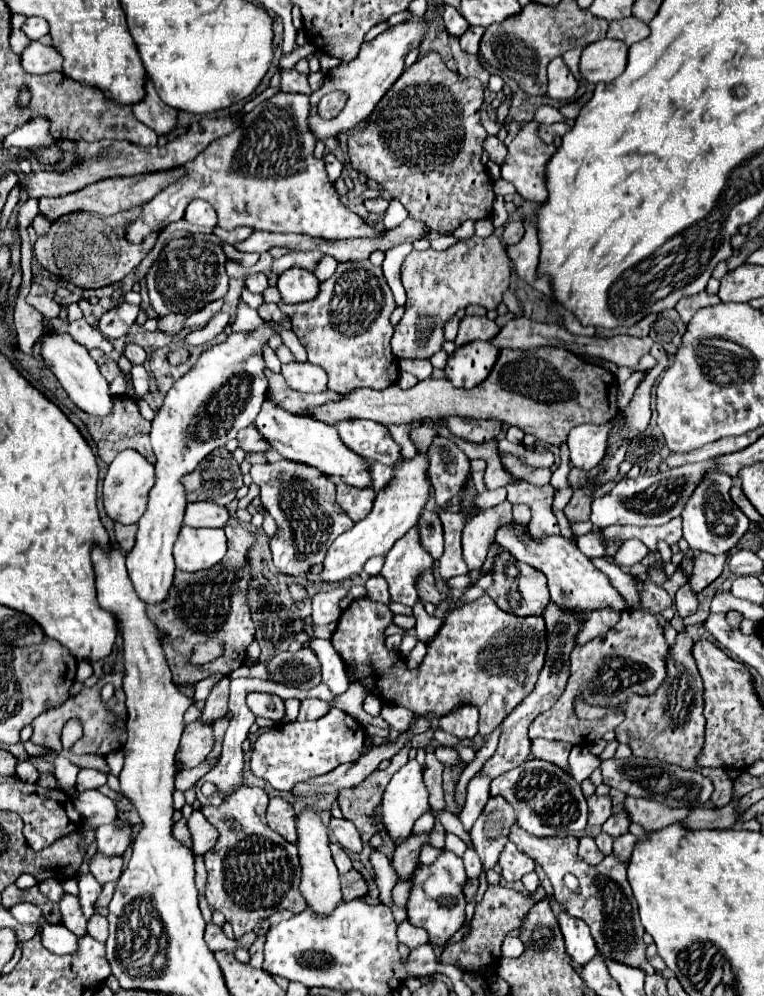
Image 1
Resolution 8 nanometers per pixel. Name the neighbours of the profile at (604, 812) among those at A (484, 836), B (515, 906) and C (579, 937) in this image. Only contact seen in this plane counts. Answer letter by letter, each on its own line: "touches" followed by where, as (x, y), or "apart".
A: apart
B: apart
C: apart

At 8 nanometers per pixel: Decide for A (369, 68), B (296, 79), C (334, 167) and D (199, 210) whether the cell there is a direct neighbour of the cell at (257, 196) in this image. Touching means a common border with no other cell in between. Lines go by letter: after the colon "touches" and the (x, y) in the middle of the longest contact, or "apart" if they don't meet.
A: touches (308, 119)
B: touches (295, 92)
C: touches (326, 172)
D: touches (205, 201)

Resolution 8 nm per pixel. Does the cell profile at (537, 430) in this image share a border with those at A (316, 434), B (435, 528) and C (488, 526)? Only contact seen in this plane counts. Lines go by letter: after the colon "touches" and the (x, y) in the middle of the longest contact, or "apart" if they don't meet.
A: touches (315, 420)
B: apart
C: apart

